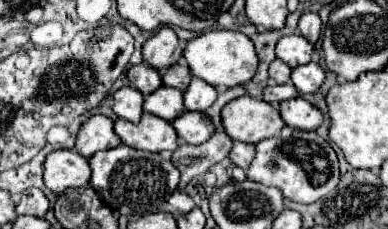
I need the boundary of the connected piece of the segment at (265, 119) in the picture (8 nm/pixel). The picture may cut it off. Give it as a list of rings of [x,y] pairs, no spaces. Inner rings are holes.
[[[242,96],[222,108],[222,126],[232,140],[258,144],[264,138],[276,136],[284,122],[272,104],[252,96]]]

